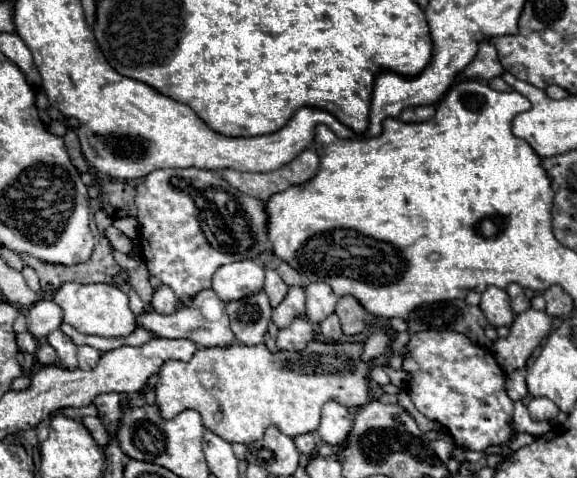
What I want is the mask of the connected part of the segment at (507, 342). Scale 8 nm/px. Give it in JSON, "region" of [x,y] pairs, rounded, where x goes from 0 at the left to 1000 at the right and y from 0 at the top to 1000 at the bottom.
{"region":[[[925,642],[894,659],[884,701],[856,713],[856,747],[873,776],[908,768],[919,738],[957,697],[957,663]]]}

